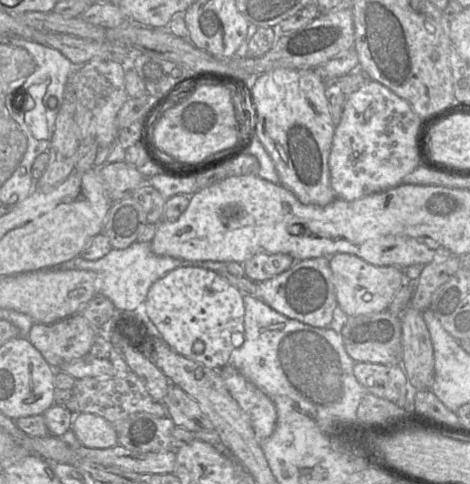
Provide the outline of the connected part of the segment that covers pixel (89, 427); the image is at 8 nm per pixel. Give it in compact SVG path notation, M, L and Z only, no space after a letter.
M90 413L74 415L71 429L80 445L91 449L107 449L118 445L115 427L104 418Z

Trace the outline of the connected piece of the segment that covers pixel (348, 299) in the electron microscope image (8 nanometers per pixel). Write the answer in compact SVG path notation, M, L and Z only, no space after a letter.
M338 253L329 258L338 309L347 317L387 310L396 292L407 282L404 269L375 266L358 256Z

